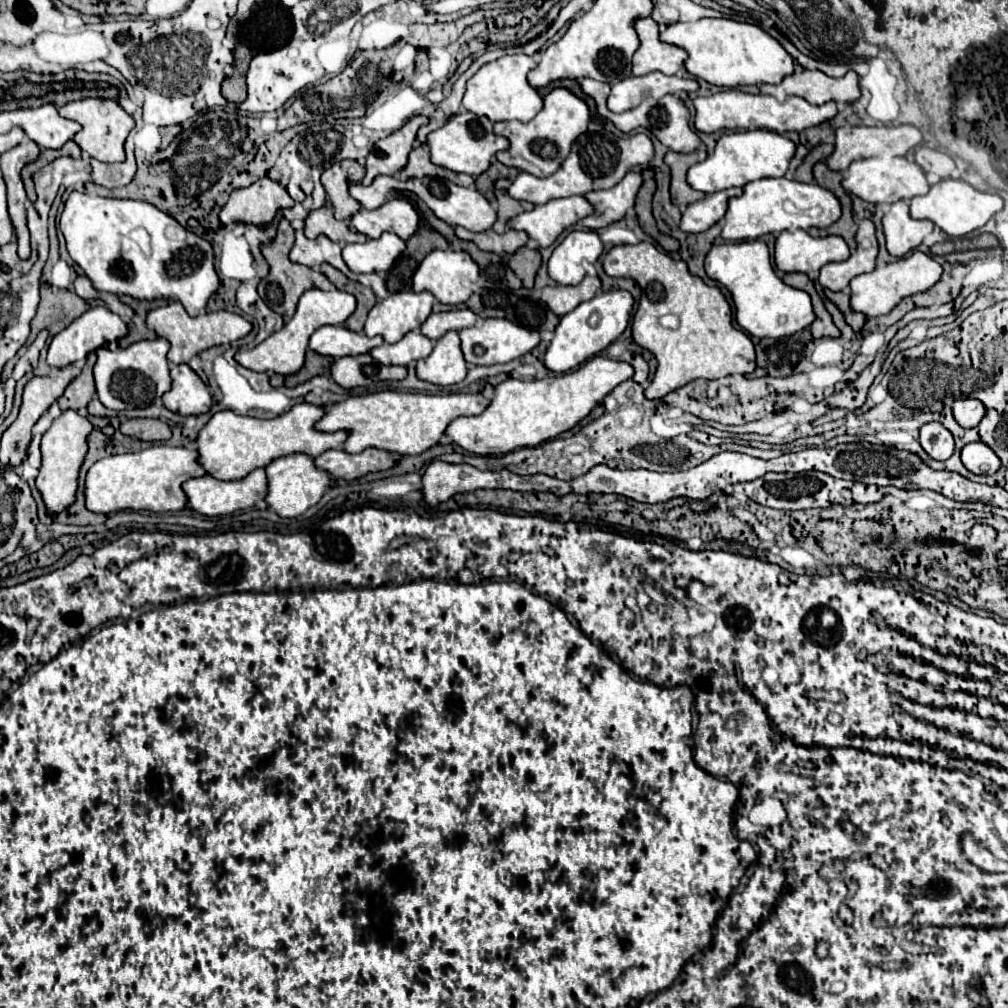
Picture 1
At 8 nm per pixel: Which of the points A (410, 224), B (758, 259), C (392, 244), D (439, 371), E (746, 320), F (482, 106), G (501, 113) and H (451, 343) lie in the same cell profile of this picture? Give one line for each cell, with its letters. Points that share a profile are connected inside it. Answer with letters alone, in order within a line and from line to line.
A
B E
C
D H
F G

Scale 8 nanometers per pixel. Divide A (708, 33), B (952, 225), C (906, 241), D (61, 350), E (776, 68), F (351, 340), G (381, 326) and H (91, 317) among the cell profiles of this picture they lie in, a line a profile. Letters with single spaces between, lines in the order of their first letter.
A E
B
C
D H
F
G

